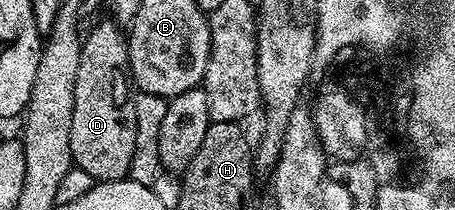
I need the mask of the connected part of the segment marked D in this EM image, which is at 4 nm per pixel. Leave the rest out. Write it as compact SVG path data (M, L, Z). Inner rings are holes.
M95 22L84 36L79 73L75 73L75 105L71 113L73 162L87 169L94 181L126 178L135 153L135 105L131 94L129 41L126 32L116 22L108 22Z

